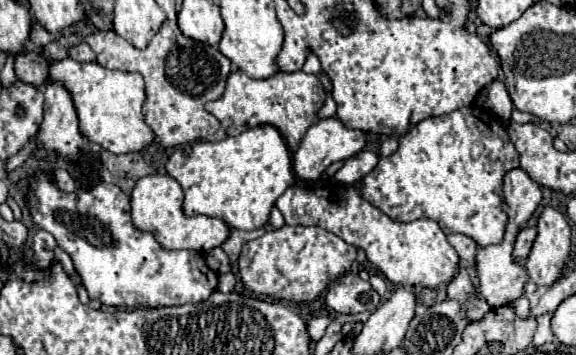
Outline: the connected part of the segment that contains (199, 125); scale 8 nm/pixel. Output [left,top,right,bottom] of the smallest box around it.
[84,20,232,148]

